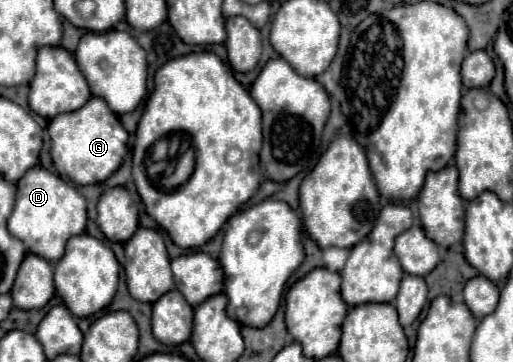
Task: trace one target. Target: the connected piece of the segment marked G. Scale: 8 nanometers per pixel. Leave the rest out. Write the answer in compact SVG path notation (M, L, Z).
M92 97L84 107L56 115L48 123L48 133L52 137L52 161L56 171L66 175L76 185L90 185L106 181L122 163L126 155L128 133L122 127L118 115L110 111L106 101L100 97Z

